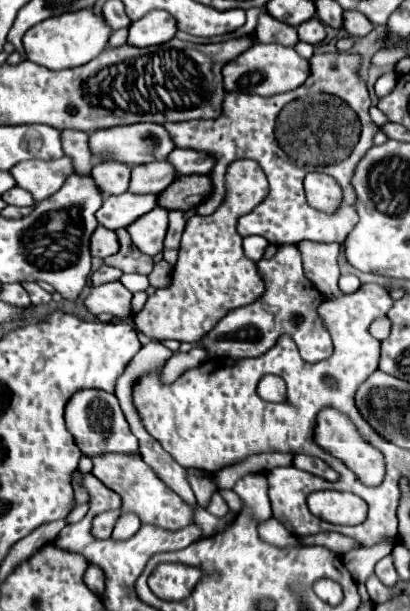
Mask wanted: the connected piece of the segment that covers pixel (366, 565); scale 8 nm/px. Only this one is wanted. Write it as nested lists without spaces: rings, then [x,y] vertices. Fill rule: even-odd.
[[[360,547],[360,549],[354,549],[346,555],[342,555],[342,563],[344,567],[350,571],[352,579],[356,583],[366,583],[366,579],[374,573],[374,565],[390,555],[392,549],[388,547]]]

